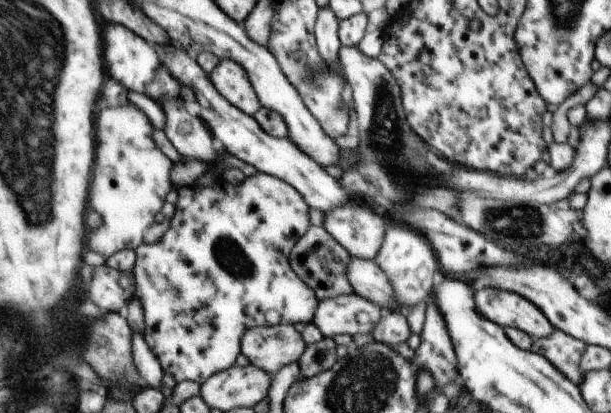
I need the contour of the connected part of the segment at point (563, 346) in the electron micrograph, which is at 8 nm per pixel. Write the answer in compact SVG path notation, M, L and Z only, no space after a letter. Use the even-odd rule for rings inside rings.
M554 329L553 334L546 338L532 339L529 351L544 356L570 383L579 385L585 377L585 372L581 369L581 359L587 348L588 345L581 340Z

